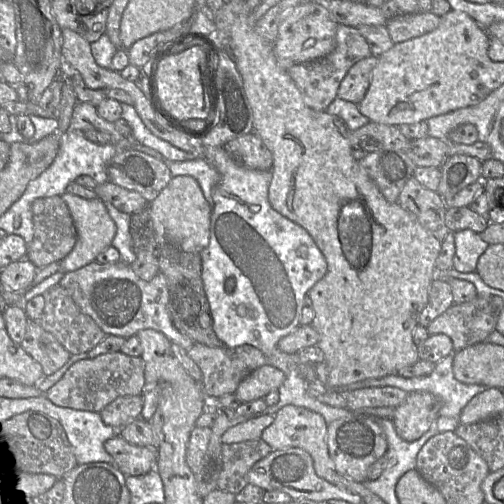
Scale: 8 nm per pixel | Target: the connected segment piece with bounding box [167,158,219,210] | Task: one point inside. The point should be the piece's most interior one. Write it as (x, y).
(200, 169)

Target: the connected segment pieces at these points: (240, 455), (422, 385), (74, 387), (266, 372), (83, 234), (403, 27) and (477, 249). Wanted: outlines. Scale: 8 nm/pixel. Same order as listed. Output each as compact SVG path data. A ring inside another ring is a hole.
M248 440L222 444L222 470L218 478L218 489L238 494L249 483L251 467L271 453L273 449L264 440Z
M453 350L448 356L437 362L434 371L429 376L425 377L406 378L399 375L387 375L382 378L362 380L345 387L330 388L327 386L328 367L326 362L324 361L315 364L317 374L316 378L321 383L323 383L327 387L327 389L333 391L347 391L367 387L392 386L403 389L408 393L428 392L432 394L435 398L437 398L440 402L439 416L442 415L450 418L460 418L462 410L470 402L470 400L477 394L484 392L486 389L488 389L488 387L478 384L464 384L455 378L453 373L453 359L456 353L457 351Z
M118 351L75 362L45 395L59 406L100 412L118 397L142 395L145 384L145 362L141 356L130 356Z
M264 365L243 379L234 394L241 403L261 399L271 391L278 390L284 380L285 374L281 370Z
M65 192L61 195L67 204L77 230L77 242L71 252L59 261L59 271L62 273L78 270L94 261L107 247L112 245L116 234L116 226L110 217L105 203L99 198L85 199Z
M427 11L397 15L387 20L386 26L394 43L422 36L436 29L441 17Z
M469 229L454 232L452 236L455 243L453 269L463 273L475 272L478 259L489 243L484 241L480 234Z

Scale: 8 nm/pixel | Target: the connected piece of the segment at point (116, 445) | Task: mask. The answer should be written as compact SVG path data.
M120 433L107 440L104 447L113 457L113 463L125 475L144 475L156 469L157 450L133 445Z

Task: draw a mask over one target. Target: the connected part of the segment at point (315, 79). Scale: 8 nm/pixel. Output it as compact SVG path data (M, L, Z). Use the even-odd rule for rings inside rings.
M339 24L336 31L336 47L330 54L316 60L295 64L286 71L305 101L314 109L326 112L327 107L337 98L340 83L349 69L356 62L372 55L367 40L358 28Z

